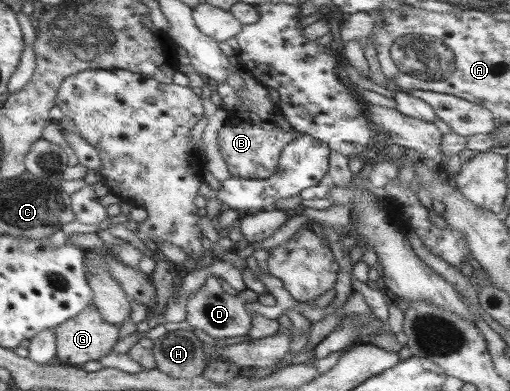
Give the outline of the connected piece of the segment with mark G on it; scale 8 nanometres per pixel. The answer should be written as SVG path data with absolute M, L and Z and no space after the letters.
M93 306L84 307L78 315L67 319L64 323L53 327L55 337L54 362L64 366L80 367L86 361L96 361L99 357L111 352L118 341L118 326L110 325L100 317L98 310Z

